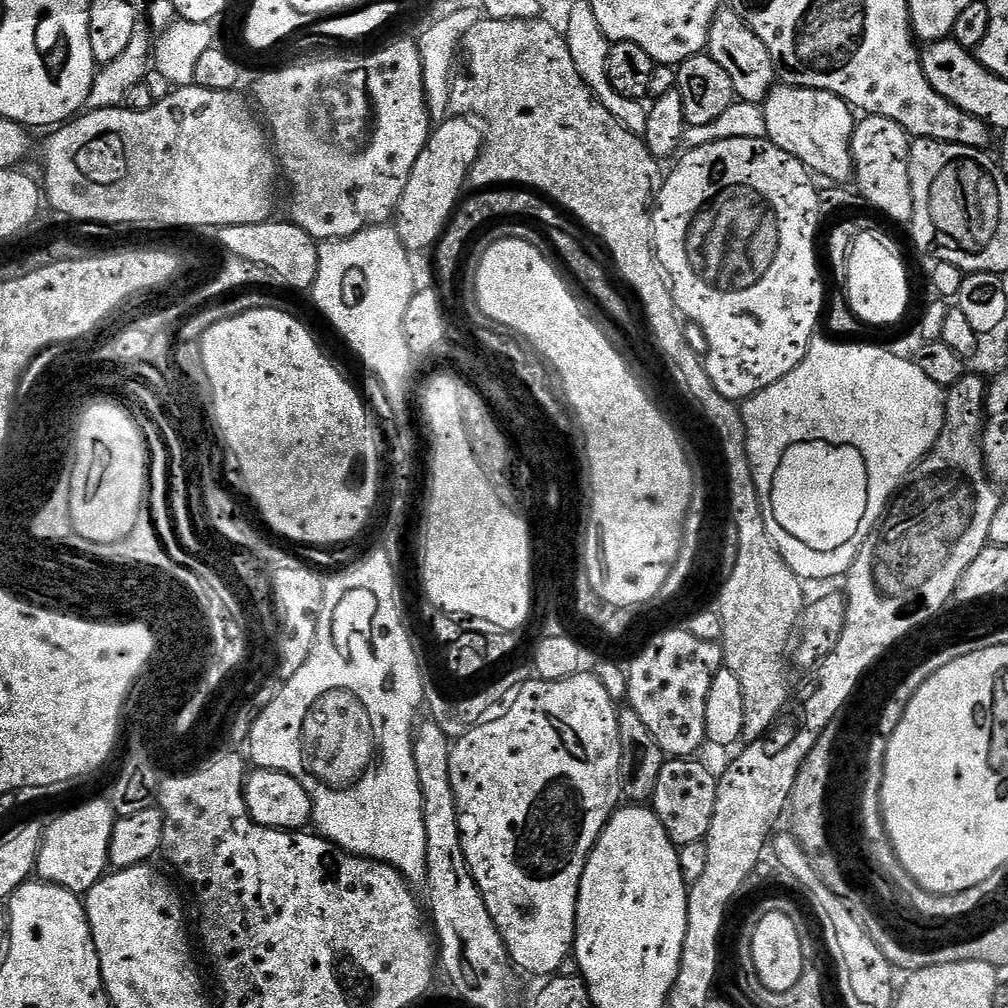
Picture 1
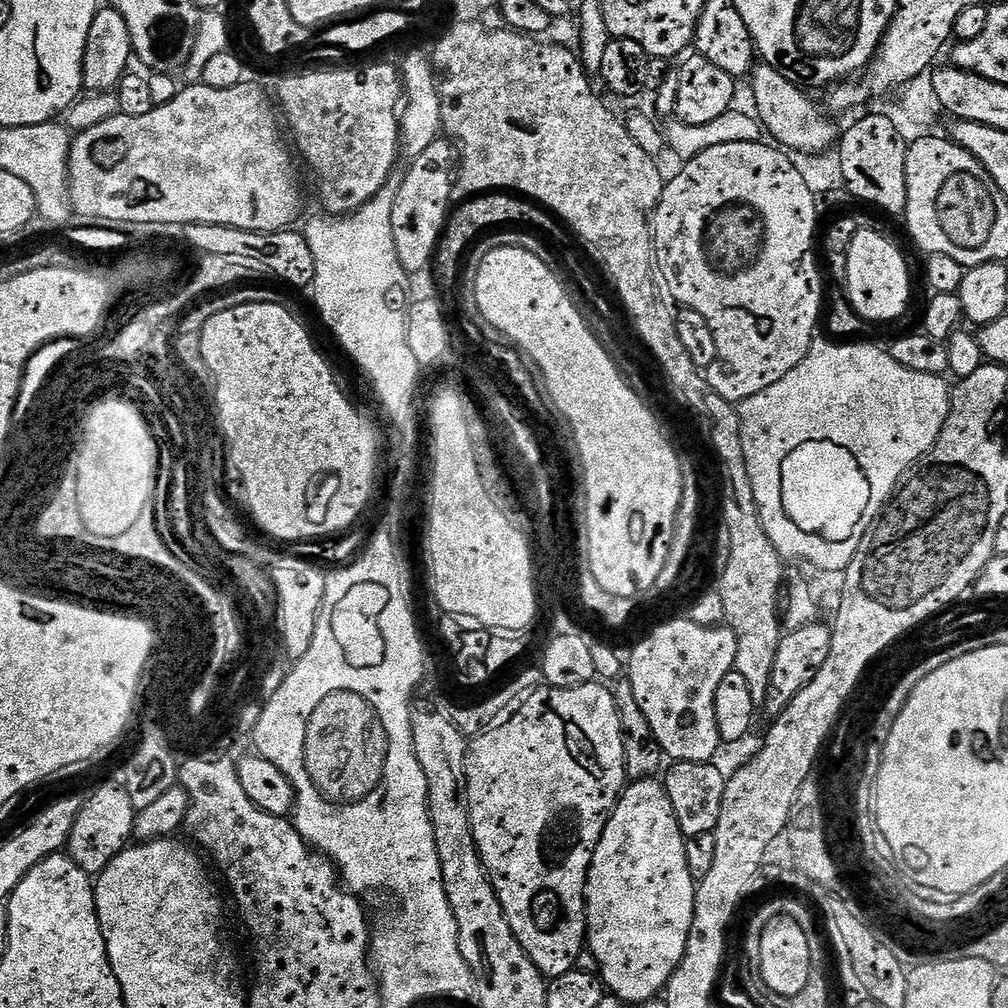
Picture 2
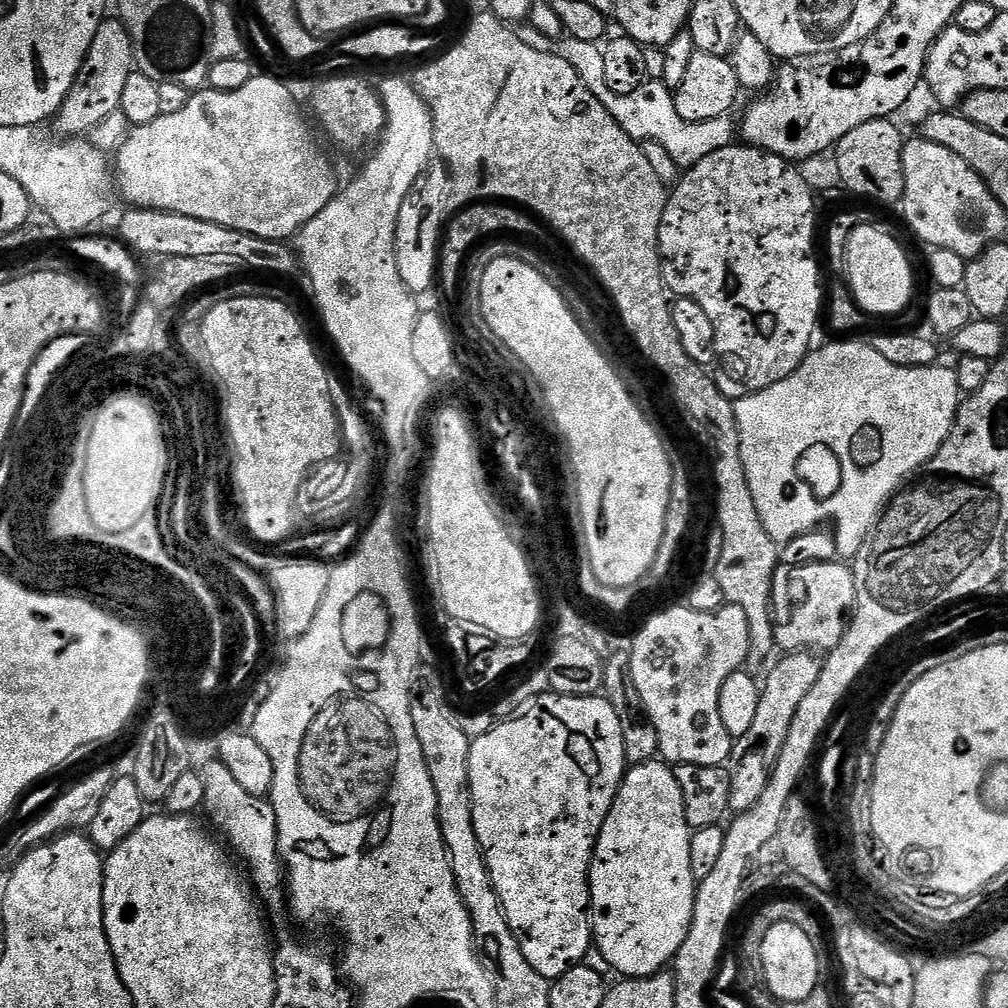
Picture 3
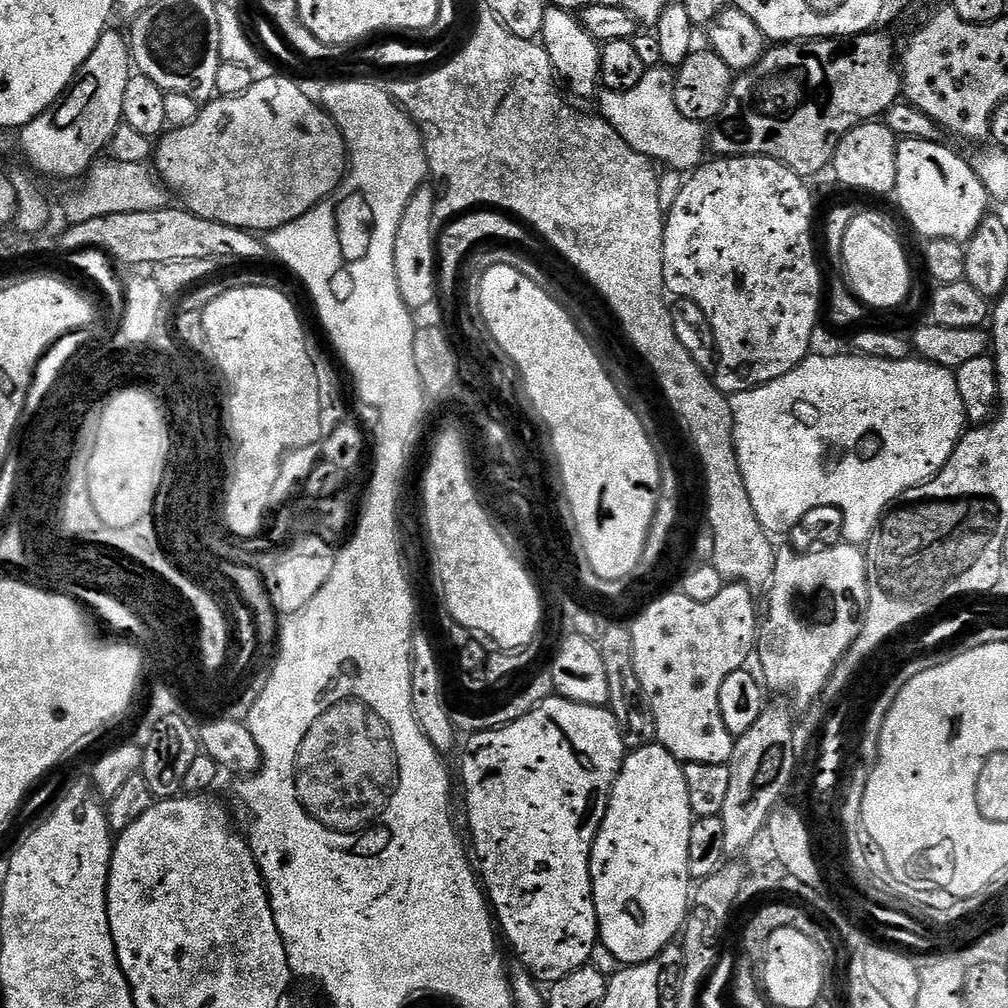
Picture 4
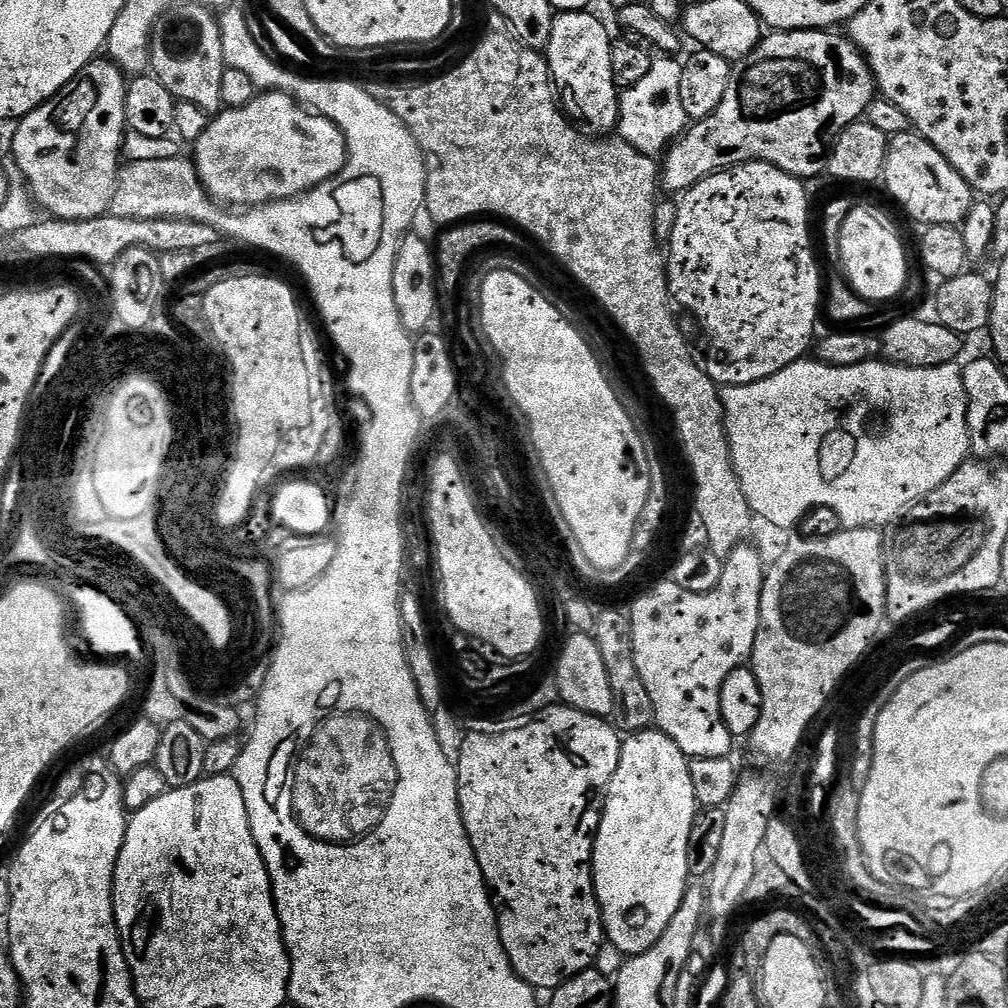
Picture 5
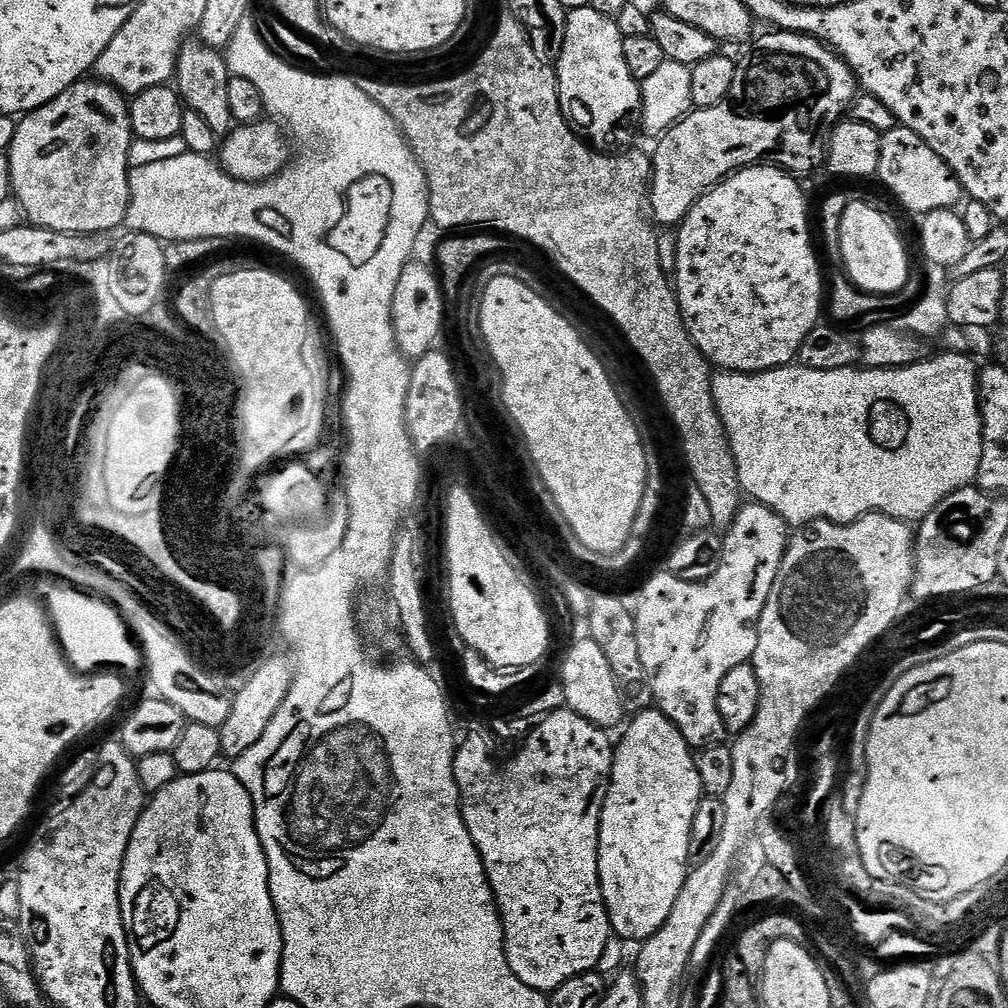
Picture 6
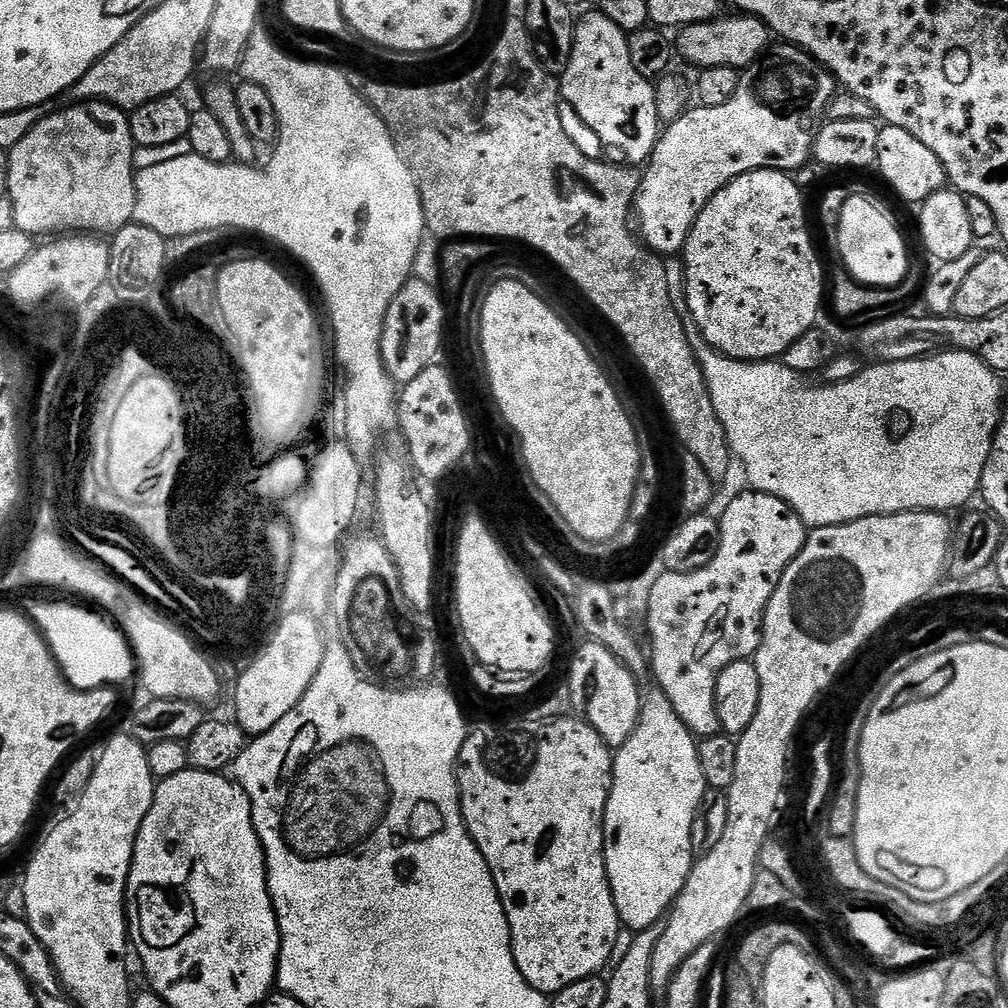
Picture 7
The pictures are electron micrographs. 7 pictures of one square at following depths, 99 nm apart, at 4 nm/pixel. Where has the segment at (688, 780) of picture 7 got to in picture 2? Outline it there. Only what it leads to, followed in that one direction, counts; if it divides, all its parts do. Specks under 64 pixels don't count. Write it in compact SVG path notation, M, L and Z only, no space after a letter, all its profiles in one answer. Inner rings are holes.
M656 778L633 780L621 792L594 850L584 891L588 913L586 948L598 960L599 977L605 989L625 1005L643 1006L647 1000L657 999L667 989L668 979L684 957L694 918L697 885L690 874L690 866L686 866L685 839L663 783Z

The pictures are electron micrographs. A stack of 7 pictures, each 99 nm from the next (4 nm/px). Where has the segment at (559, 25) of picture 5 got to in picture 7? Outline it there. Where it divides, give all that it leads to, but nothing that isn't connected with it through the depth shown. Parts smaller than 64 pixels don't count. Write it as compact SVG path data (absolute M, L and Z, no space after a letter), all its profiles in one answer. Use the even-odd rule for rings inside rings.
M593 10L589 16L584 16L581 20L579 17L572 33L572 53L558 84L563 103L565 100L580 115L581 122L606 147L621 152L629 160L629 165L647 165L662 131L662 117L656 105L656 84L634 70L634 62L630 62L630 46L626 33L614 22L610 22L610 18L606 18L603 12Z

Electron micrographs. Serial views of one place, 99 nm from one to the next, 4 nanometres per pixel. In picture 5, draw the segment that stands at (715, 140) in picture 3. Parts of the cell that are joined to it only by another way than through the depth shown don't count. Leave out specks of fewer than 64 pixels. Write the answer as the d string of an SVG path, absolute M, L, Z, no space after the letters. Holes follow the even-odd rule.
M653 59L650 74L620 94L619 139L653 158L663 157L690 127L686 109L682 107L682 94L674 87L674 68L672 72L672 64L668 60L671 59Z

